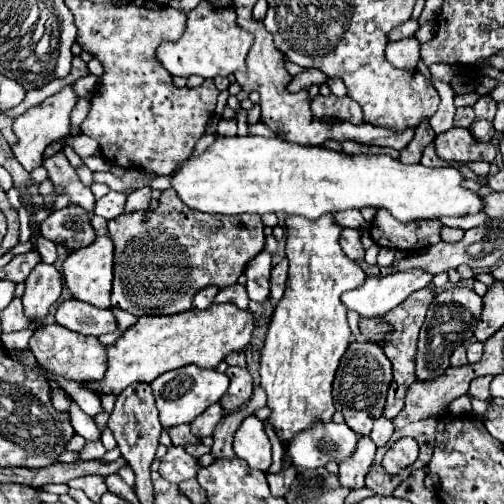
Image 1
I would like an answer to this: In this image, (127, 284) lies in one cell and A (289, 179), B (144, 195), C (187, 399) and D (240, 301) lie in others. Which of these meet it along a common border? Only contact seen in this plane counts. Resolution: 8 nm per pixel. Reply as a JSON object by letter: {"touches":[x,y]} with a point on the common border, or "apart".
{"A":{"touches":[208,212]},"B":{"touches":[135,211]},"C":"apart","D":{"touches":[228,285]}}

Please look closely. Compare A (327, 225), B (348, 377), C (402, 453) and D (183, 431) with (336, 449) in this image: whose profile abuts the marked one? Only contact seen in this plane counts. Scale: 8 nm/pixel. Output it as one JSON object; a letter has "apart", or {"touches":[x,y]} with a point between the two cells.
{"A":{"touches":[306,428]},"B":{"touches":[351,428]},"C":"apart","D":"apart"}

